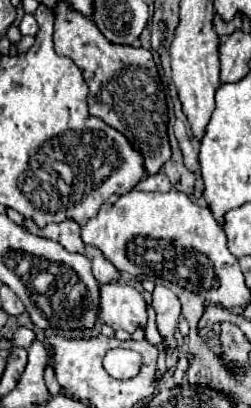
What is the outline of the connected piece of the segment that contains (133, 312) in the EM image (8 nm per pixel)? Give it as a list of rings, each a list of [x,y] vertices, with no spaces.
[[[123,283],[101,285],[99,295],[99,321],[109,327],[133,333],[147,323],[147,305],[137,289]]]

